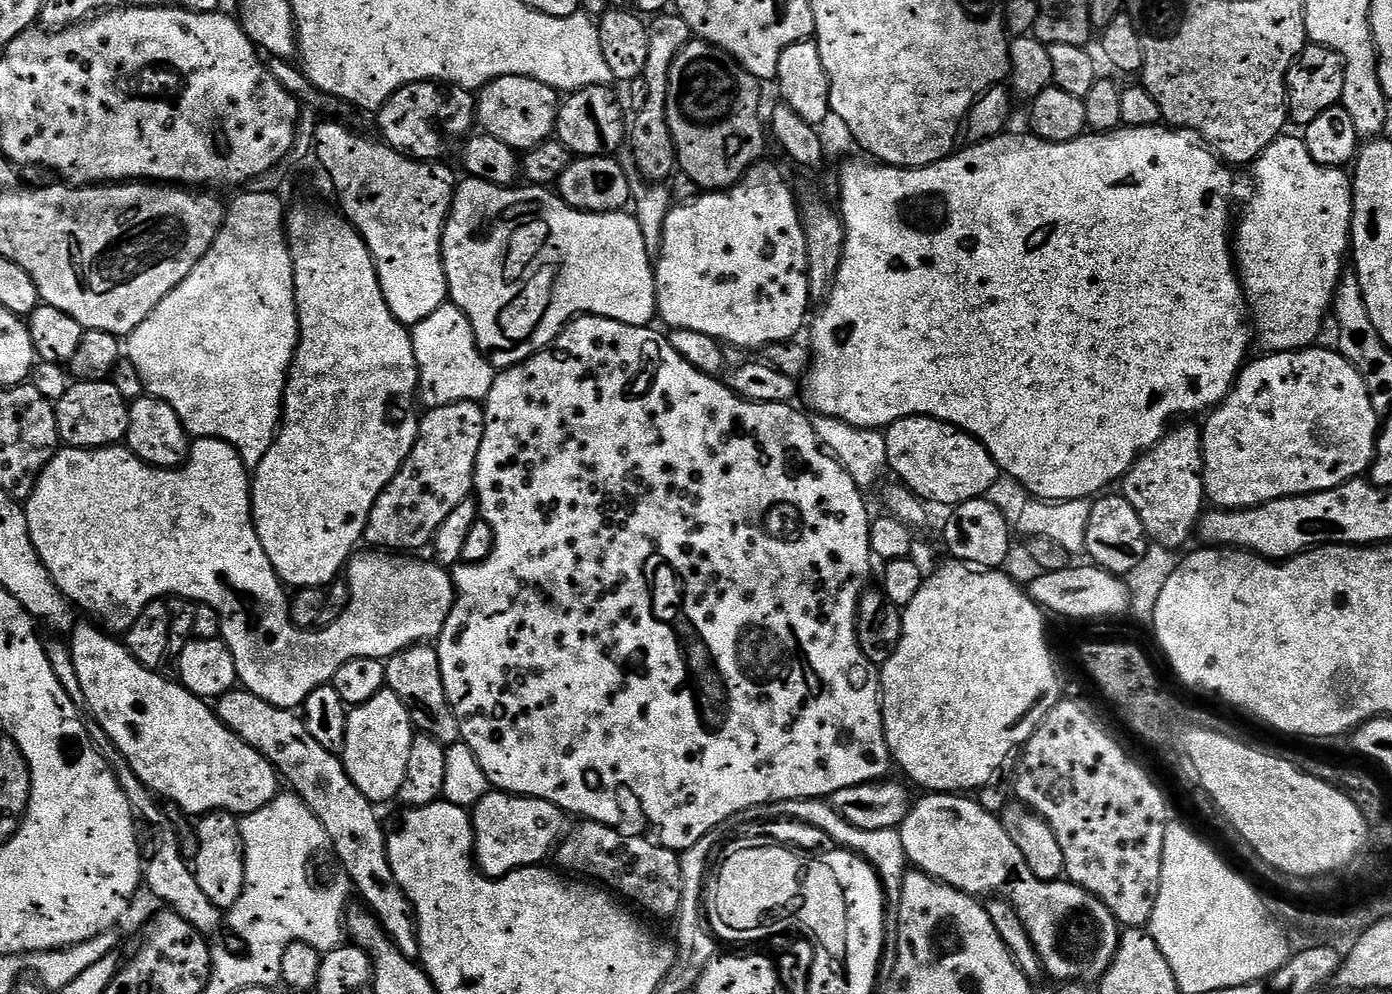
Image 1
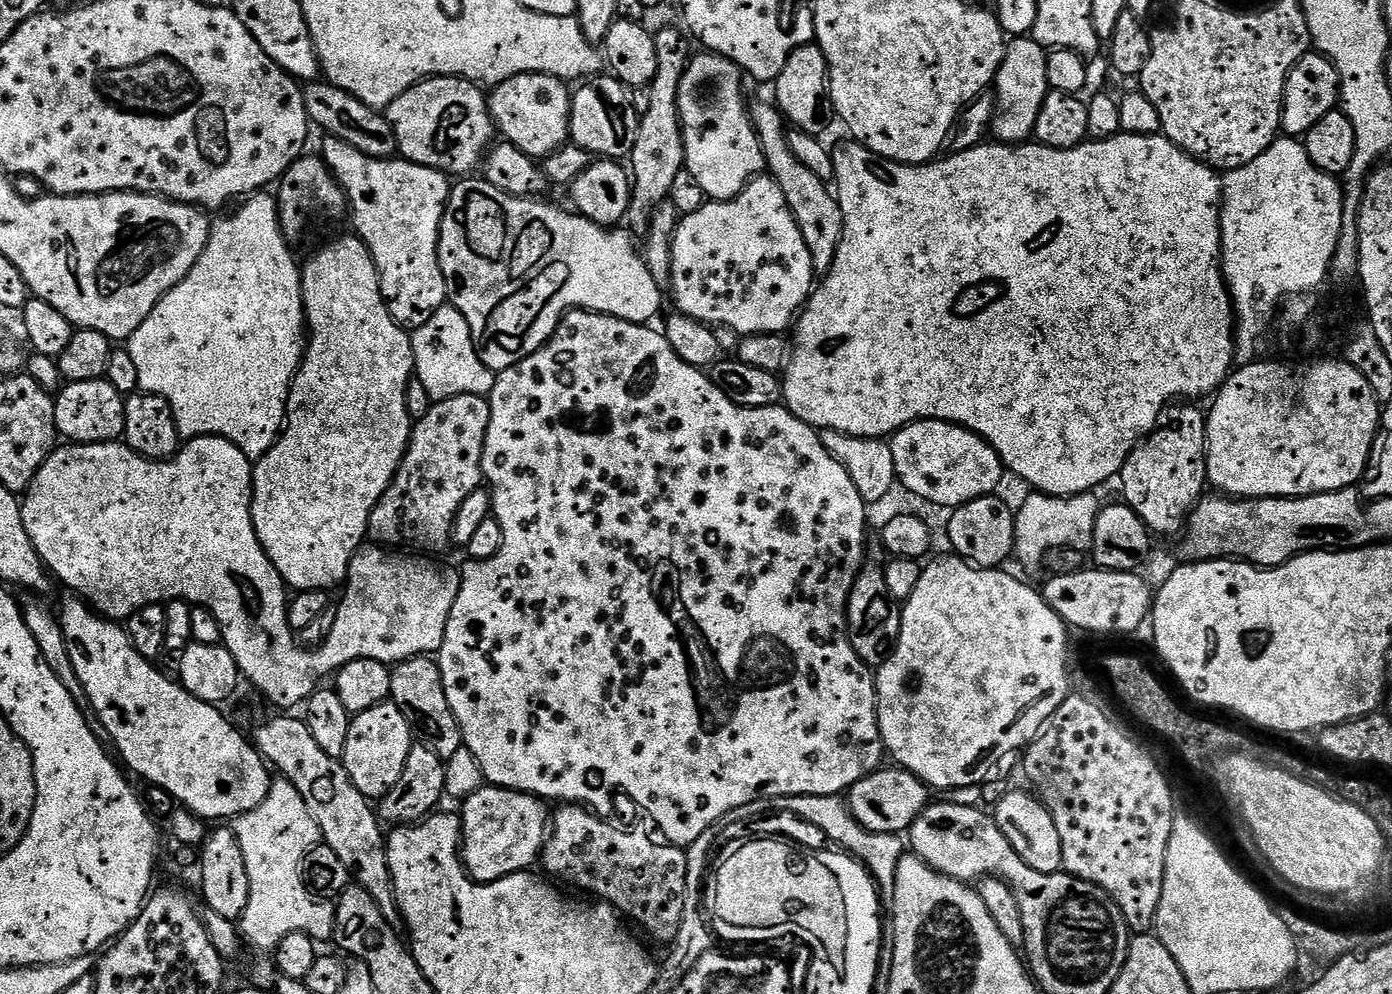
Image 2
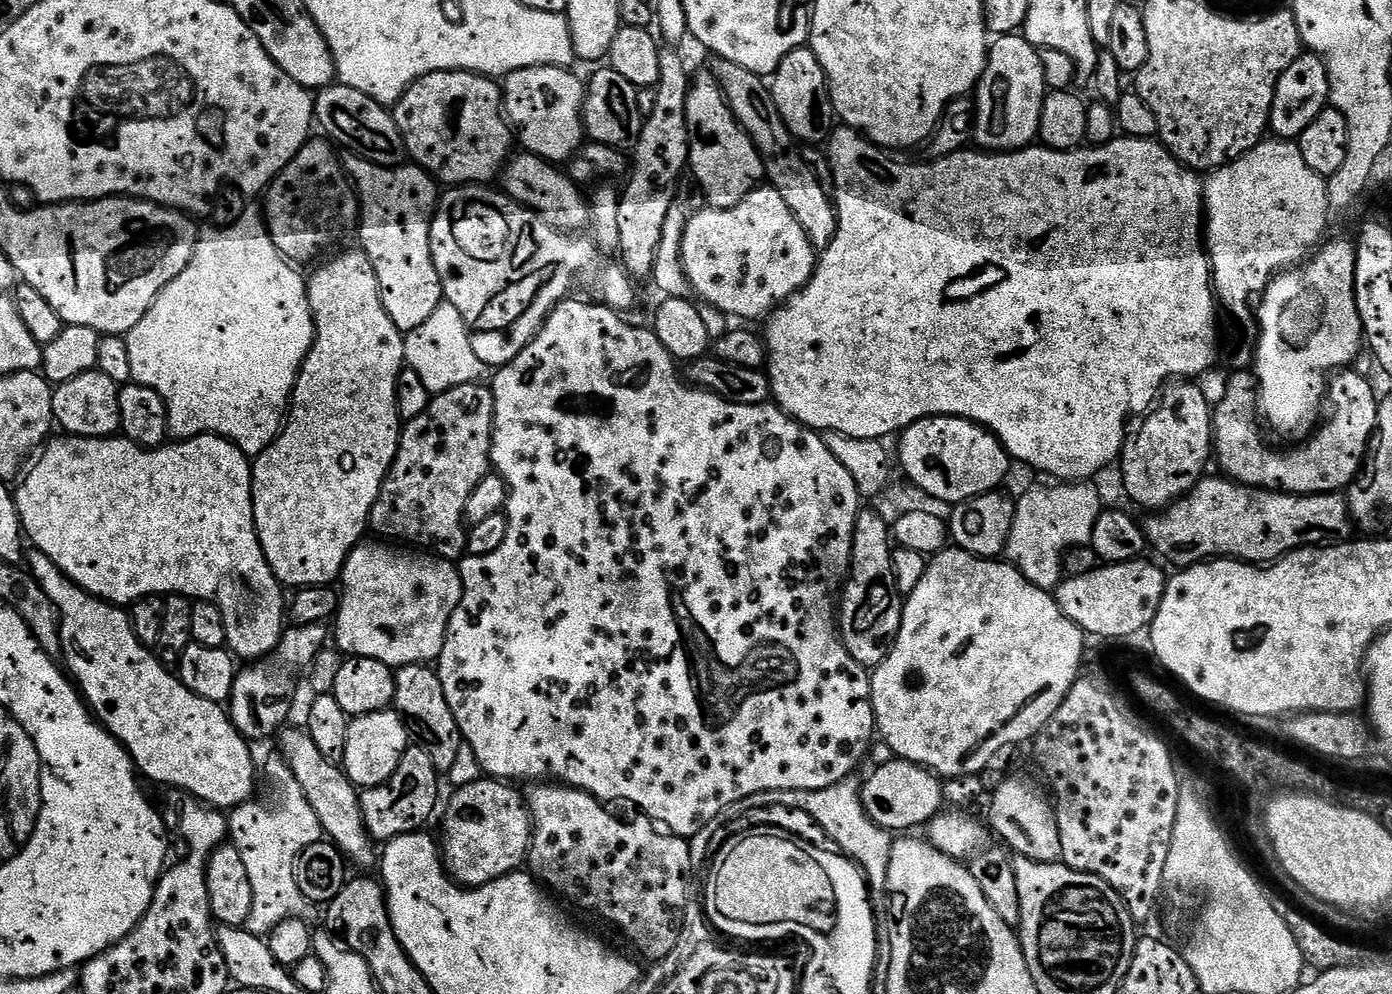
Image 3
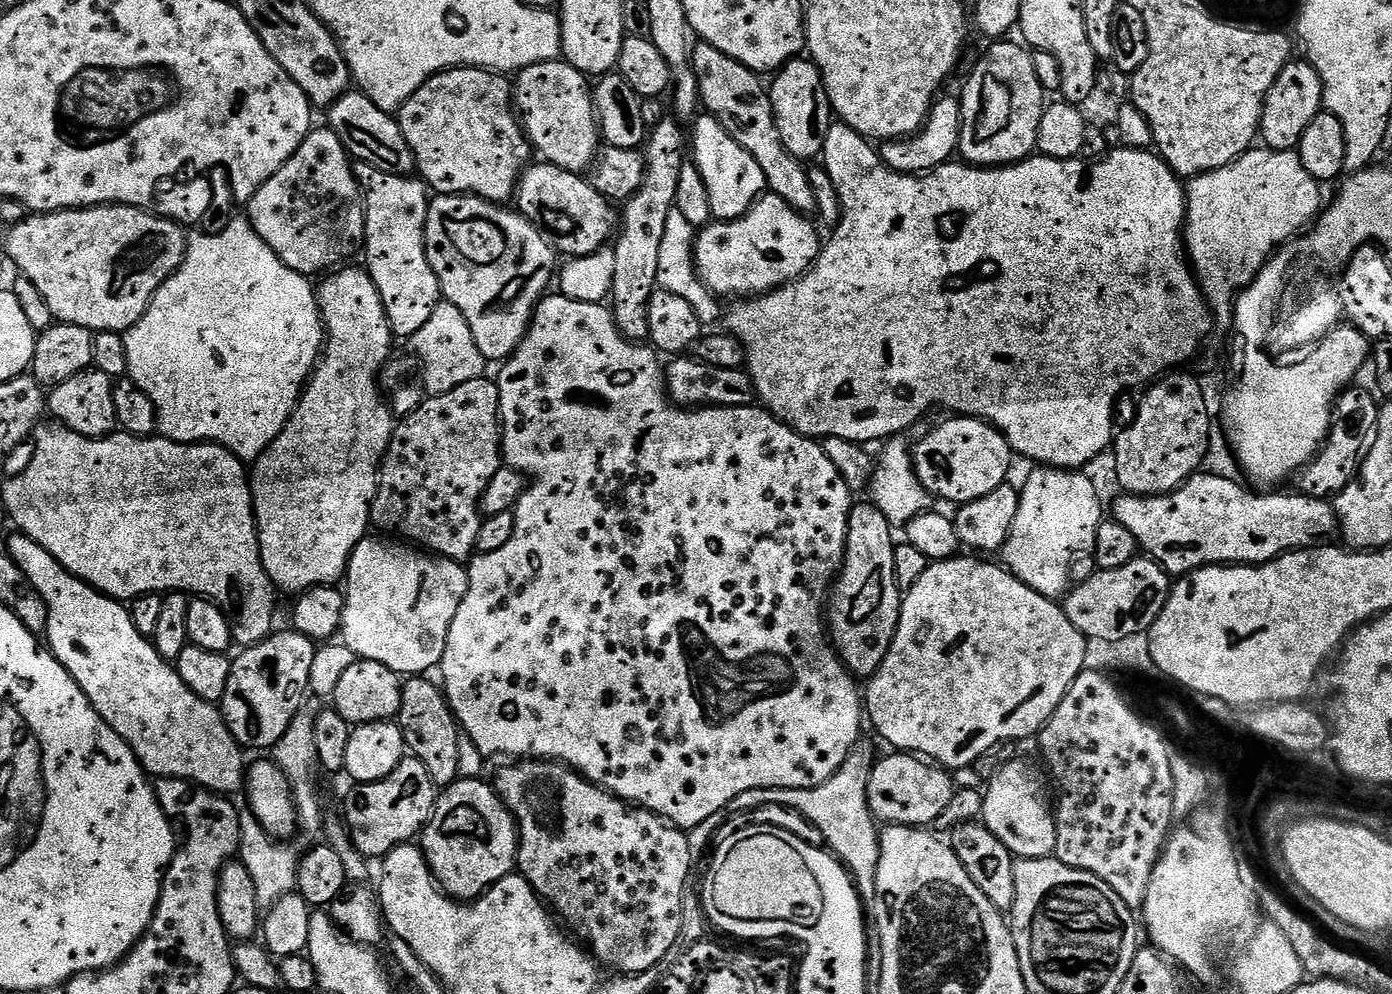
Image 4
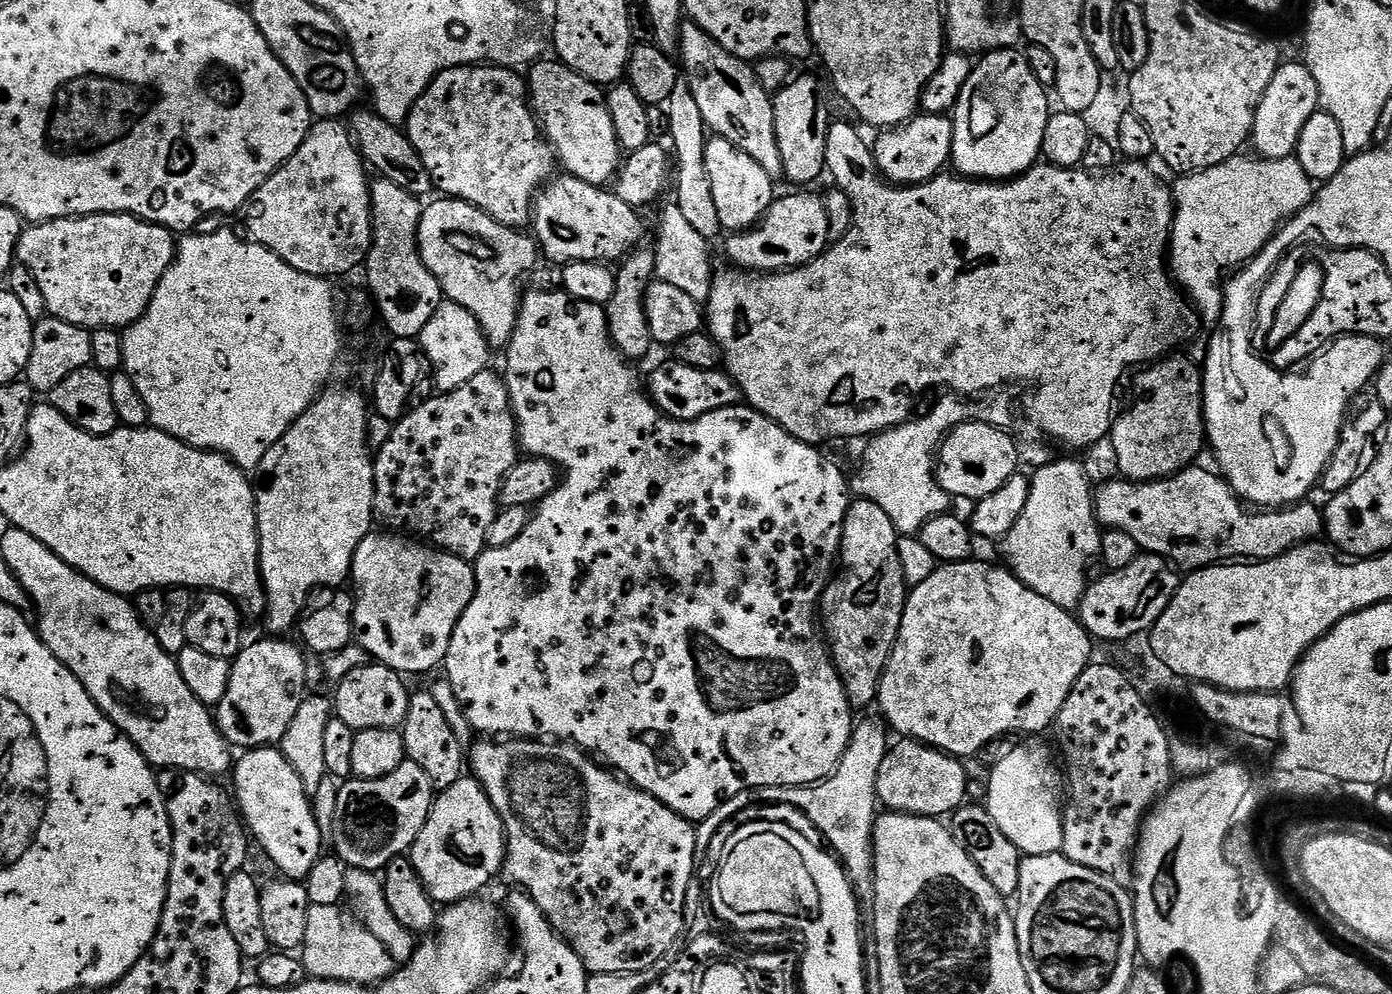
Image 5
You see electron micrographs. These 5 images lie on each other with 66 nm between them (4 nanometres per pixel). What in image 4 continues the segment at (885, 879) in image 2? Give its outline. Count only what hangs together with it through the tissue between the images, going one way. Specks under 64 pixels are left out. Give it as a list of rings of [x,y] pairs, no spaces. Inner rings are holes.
[[[857,747],[842,762],[842,766],[822,786],[817,788],[759,788],[746,794],[738,794],[730,802],[727,811],[742,812],[759,804],[782,804],[797,808],[824,835],[823,843],[834,853],[837,860],[848,869],[857,889],[864,894],[875,893],[880,858],[880,833],[878,821],[868,805],[868,783],[872,773],[874,755],[868,748]]]

